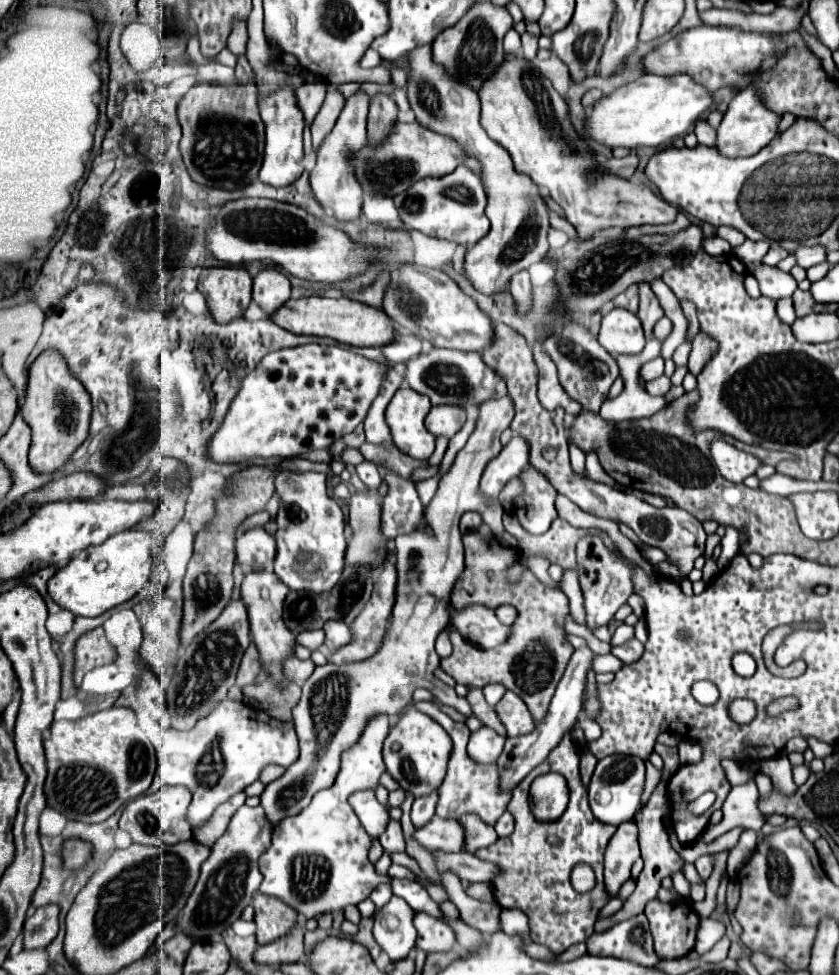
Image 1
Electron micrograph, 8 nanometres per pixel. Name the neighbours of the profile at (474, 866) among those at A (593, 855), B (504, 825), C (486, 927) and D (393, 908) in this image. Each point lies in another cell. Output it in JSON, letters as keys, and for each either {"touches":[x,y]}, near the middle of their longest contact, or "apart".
{"A":{"touches":[493,863]},"B":"apart","C":{"touches":[453,871]},"D":"apart"}

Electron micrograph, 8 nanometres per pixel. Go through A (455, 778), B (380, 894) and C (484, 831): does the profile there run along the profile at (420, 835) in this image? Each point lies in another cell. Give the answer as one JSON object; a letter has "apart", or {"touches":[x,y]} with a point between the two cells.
{"A":{"touches":[444,817]},"B":"apart","C":{"touches":[463,832]}}

